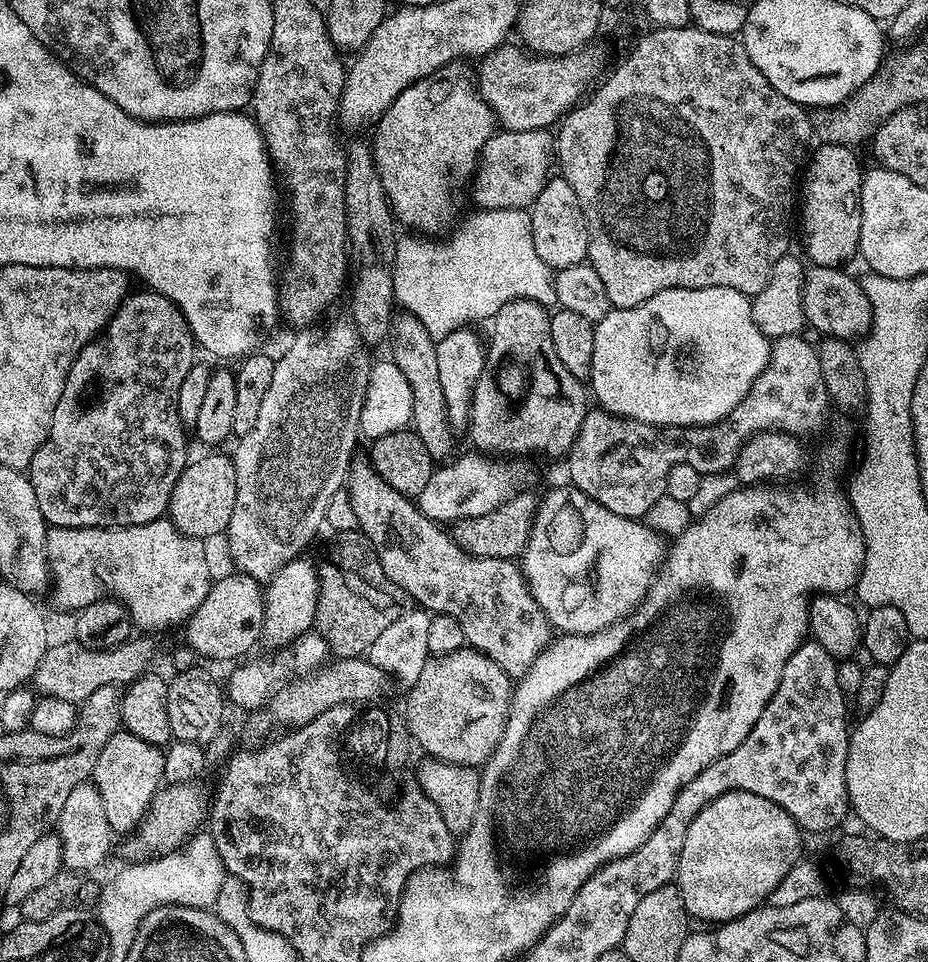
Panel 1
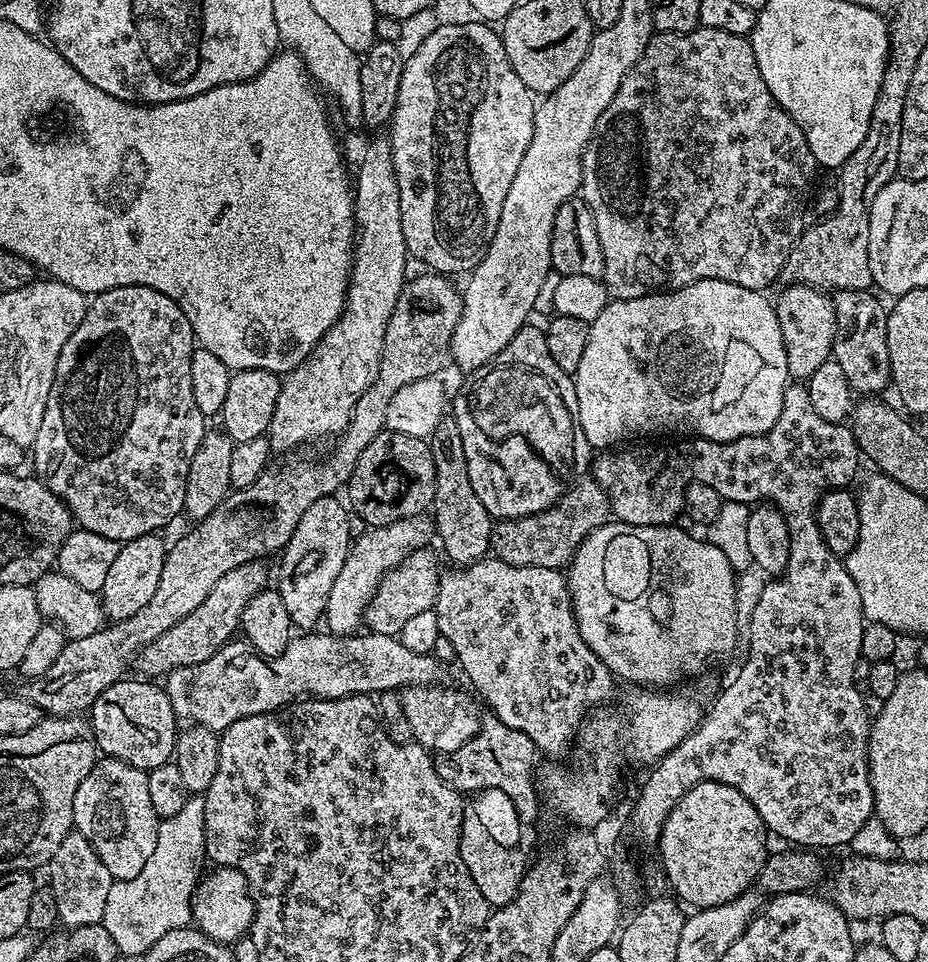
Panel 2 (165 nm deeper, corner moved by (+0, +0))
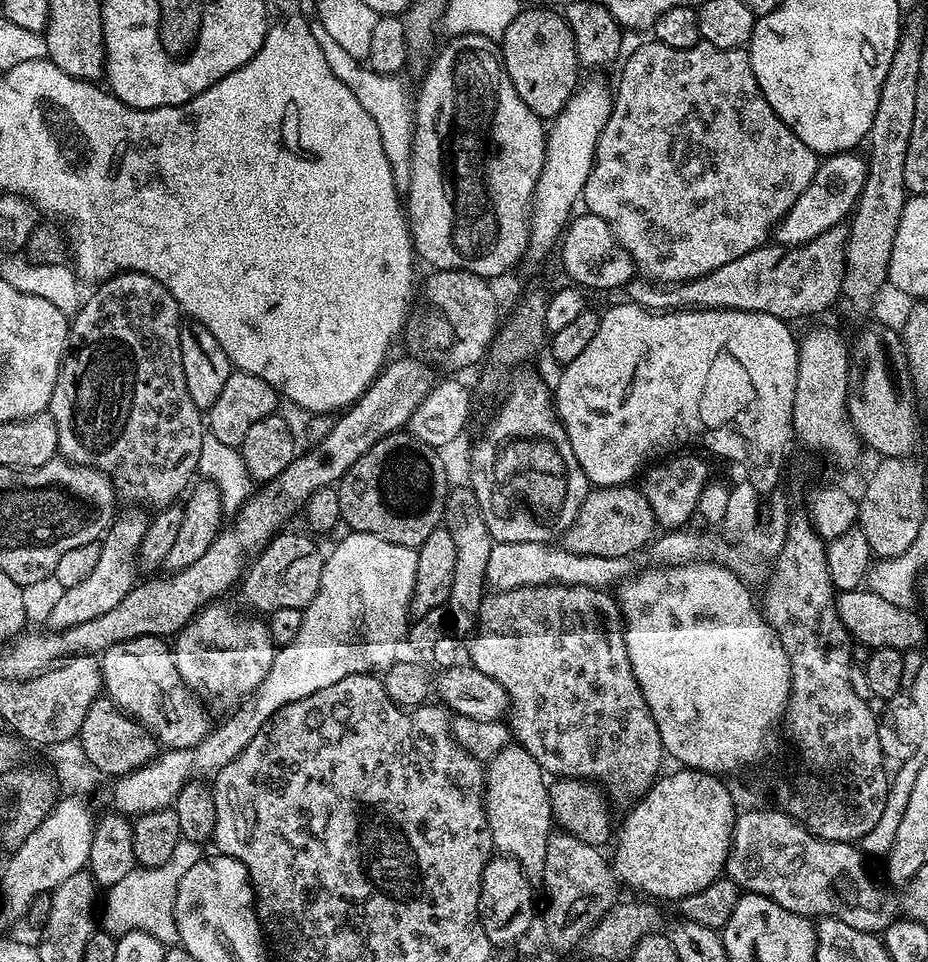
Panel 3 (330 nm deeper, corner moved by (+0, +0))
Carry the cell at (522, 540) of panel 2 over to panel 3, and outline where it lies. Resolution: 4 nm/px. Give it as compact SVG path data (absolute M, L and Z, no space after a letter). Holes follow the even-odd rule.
M636 486L593 487L578 518L564 531L562 547L574 554L594 554L598 558L632 556L639 548L647 549L657 535L658 525L643 491L632 487Z

